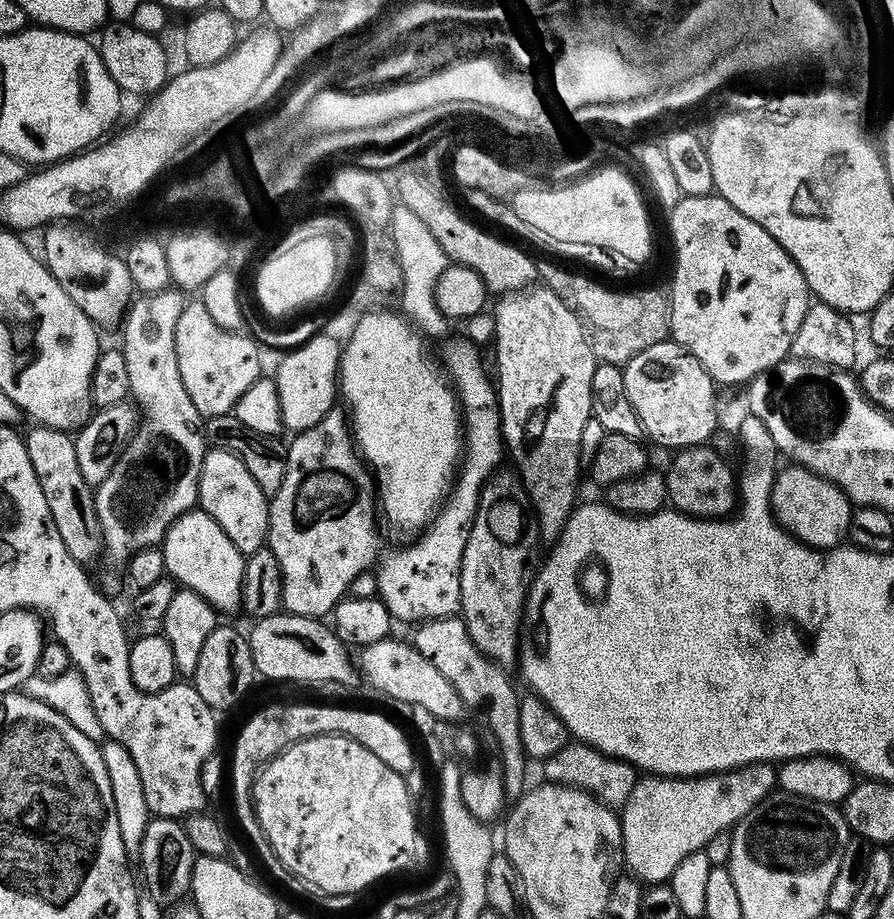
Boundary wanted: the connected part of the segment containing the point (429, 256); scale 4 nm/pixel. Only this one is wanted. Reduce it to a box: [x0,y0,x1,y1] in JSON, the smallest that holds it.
[391,204,450,340]

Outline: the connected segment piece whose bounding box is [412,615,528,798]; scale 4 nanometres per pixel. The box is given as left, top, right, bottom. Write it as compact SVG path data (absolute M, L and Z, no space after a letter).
M459 615L447 616L441 620L425 620L417 623L416 633L412 640L416 643L415 651L425 661L433 664L434 669L441 672L442 677L450 682L450 686L461 696L466 706L472 704L488 704L487 730L493 731L498 738L500 752L499 762L503 768L504 794L508 798L519 798L526 791L524 779L528 776L528 768L524 765L526 753L522 746L522 722L520 721L521 697L516 696L516 688L507 676L505 669L488 657L481 654L478 646L468 637L468 631Z

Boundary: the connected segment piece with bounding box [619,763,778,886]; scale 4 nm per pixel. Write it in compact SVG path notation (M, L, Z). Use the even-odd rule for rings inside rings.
M771 763L766 764L747 764L741 768L732 768L729 772L710 772L707 776L657 776L655 774L644 774L639 777L634 786L634 790L630 790L630 798L624 804L622 811L619 813L620 829L622 830L622 857L628 863L627 870L636 880L643 882L645 885L662 884L671 881L674 870L678 870L678 862L682 862L682 858L690 858L690 854L695 852L703 852L705 846L710 842L710 838L714 838L714 834L722 834L735 828L737 822L742 818L746 818L746 814L750 814L750 810L754 810L761 804L767 796L773 795L777 791L776 768Z

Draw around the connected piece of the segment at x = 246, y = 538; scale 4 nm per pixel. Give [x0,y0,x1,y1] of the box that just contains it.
[196,447,269,554]

